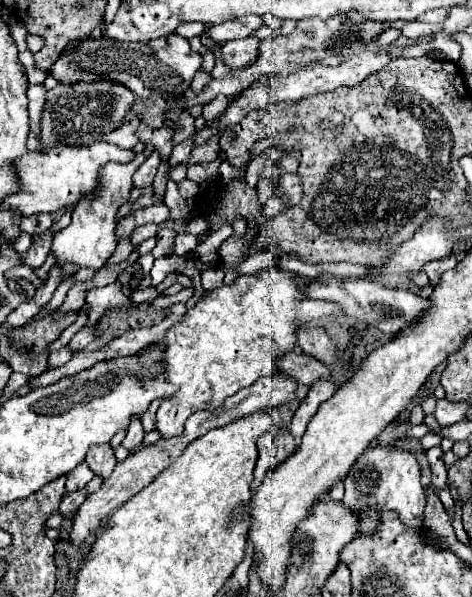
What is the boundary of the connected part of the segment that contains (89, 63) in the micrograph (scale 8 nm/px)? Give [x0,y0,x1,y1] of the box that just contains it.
[51,35,203,99]

